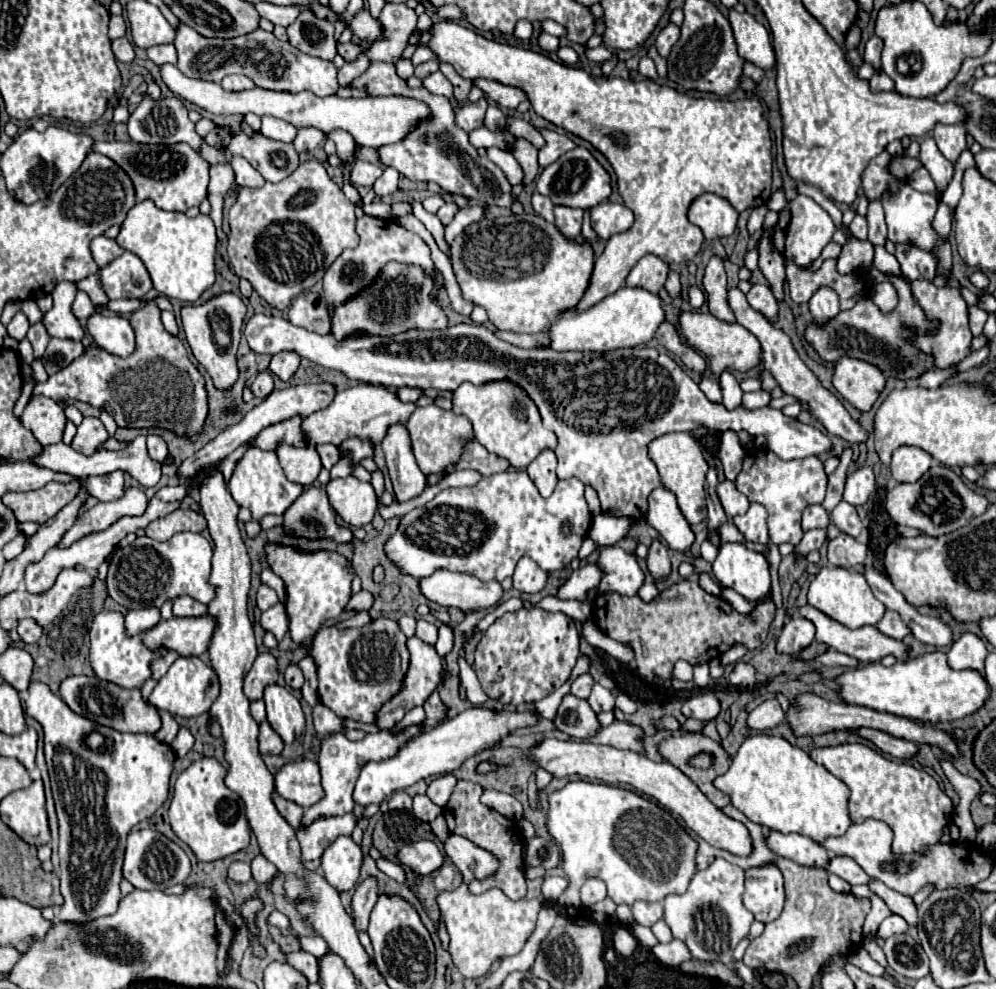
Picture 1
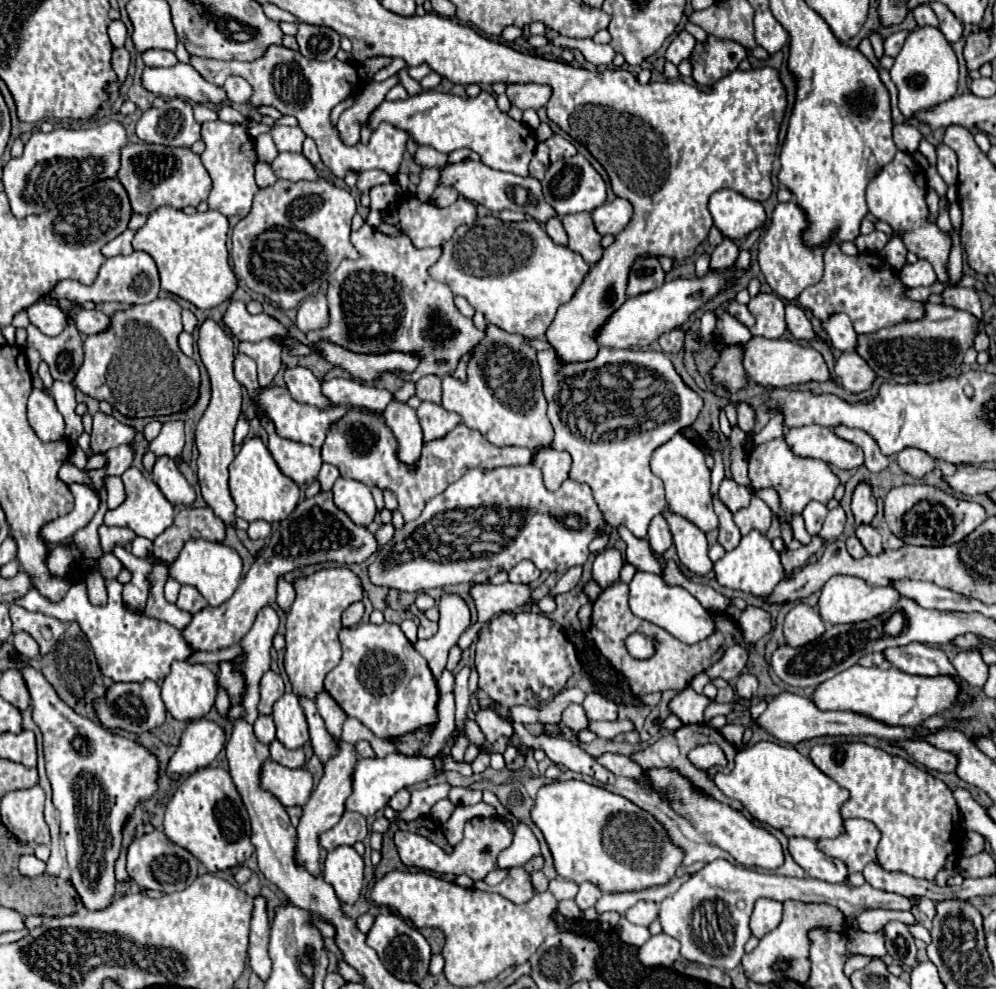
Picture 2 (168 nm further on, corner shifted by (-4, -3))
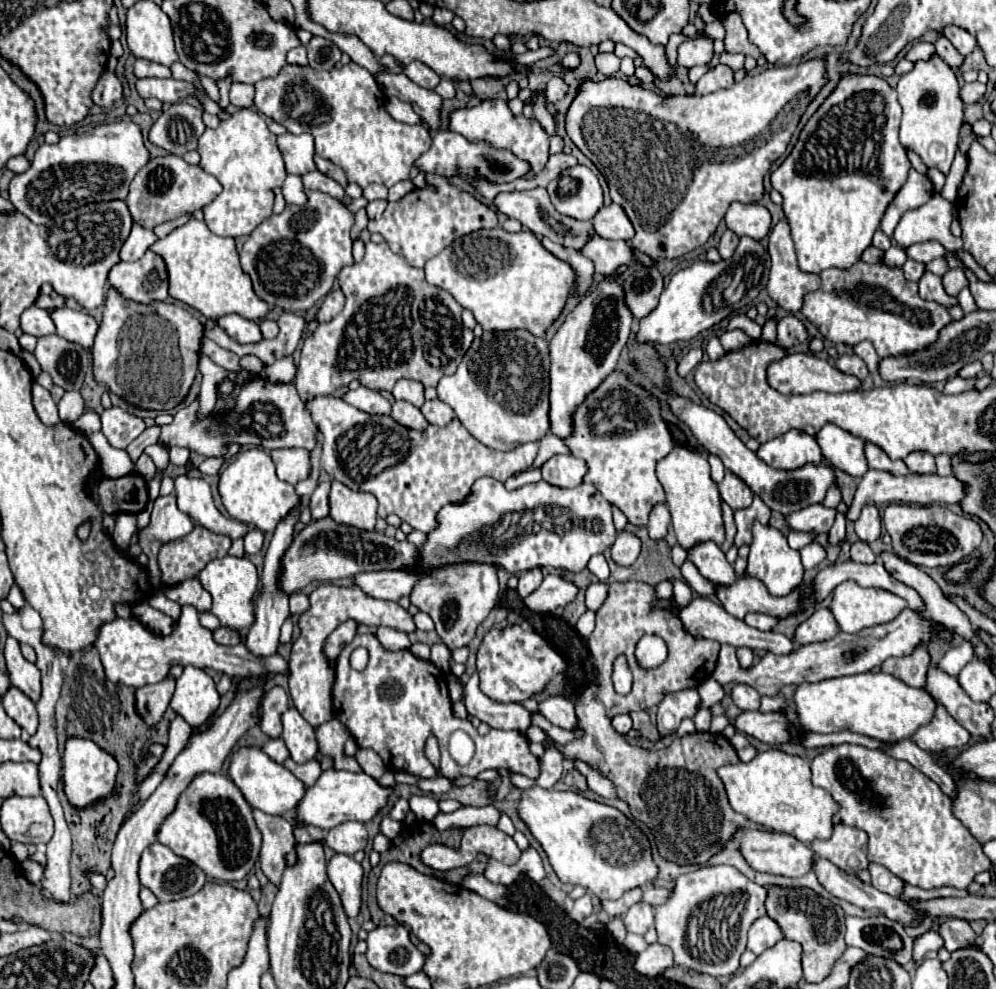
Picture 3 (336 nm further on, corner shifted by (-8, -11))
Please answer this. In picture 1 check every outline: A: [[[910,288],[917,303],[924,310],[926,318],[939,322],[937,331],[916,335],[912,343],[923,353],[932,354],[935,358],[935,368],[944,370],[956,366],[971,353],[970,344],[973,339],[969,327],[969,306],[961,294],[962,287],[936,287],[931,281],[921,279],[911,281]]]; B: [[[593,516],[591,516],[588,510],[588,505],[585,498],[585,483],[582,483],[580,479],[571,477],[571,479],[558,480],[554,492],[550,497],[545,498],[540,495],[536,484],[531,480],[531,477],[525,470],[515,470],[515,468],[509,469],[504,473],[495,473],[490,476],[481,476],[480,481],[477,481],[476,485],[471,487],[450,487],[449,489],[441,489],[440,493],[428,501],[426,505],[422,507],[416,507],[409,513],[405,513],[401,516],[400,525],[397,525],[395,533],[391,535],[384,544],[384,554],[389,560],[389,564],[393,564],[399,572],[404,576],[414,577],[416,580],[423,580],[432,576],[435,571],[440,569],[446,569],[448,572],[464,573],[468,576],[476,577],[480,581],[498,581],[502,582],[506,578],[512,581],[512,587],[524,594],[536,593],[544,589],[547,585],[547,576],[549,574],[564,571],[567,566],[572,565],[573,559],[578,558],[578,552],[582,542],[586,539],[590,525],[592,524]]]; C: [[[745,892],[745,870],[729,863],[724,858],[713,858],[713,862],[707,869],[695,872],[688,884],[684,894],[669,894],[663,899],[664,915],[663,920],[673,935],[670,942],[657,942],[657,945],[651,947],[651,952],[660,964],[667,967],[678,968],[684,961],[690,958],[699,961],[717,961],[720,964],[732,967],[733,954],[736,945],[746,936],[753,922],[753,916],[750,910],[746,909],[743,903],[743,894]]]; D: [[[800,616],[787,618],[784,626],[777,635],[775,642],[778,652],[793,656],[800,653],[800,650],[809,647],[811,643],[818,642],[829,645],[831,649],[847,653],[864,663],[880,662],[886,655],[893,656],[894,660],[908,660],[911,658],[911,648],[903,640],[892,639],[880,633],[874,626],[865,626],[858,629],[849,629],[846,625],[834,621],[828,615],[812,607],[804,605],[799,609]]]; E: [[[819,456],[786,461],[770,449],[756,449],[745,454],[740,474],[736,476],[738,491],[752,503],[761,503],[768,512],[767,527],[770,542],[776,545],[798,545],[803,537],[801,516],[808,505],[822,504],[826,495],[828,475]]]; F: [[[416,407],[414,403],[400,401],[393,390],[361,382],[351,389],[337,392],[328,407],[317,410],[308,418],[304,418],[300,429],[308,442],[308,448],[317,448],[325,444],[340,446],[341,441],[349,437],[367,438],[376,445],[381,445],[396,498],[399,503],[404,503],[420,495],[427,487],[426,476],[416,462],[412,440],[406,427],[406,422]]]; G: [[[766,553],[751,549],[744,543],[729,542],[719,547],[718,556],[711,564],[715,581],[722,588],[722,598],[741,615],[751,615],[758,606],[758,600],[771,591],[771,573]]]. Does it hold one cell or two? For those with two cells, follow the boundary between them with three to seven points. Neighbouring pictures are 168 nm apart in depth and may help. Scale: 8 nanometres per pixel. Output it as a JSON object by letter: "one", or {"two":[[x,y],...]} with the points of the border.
{"A":"one","B":{"two":[[548,574],[529,556],[525,555],[515,564],[510,578]]},"C":{"two":[[673,938],[678,938],[688,949],[692,957]]},"D":{"two":[[800,616],[806,617],[813,624],[815,628],[815,641]]},"E":"one","F":{"two":[[405,424],[403,422],[391,424],[384,433],[381,444]]},"G":{"two":[[722,588],[733,588],[746,598],[757,600]]}}

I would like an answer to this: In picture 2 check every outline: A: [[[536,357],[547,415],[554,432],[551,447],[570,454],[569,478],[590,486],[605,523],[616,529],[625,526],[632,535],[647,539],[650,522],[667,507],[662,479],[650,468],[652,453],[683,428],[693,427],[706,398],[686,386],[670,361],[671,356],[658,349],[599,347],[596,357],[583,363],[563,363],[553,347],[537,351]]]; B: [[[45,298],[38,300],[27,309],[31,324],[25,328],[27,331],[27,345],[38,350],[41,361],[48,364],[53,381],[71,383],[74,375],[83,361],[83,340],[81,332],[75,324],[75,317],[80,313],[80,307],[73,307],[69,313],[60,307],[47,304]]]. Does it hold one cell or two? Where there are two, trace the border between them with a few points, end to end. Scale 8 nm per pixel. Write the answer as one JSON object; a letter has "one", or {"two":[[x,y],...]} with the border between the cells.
{"A":"one","B":{"two":[[68,314],[65,328],[57,335],[45,335],[35,325],[31,324]]}}

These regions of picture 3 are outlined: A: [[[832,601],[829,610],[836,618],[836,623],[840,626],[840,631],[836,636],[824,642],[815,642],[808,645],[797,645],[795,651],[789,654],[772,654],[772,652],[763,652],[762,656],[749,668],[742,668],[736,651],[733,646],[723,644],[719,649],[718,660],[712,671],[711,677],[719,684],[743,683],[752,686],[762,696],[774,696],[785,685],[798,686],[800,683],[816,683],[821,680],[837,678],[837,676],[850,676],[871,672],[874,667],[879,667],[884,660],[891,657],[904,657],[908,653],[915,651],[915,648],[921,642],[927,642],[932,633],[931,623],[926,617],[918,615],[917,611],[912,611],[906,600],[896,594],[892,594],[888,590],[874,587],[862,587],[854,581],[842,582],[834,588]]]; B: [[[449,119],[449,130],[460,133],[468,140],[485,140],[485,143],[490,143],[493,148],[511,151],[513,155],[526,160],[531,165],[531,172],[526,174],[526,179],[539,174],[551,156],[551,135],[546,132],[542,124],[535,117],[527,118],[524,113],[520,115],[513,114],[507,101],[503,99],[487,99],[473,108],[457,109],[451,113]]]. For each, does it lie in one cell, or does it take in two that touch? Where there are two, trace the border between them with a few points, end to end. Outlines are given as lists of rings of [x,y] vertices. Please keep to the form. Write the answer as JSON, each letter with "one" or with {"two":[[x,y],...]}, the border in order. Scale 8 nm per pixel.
{"A":{"two":[[908,607],[885,623],[864,627],[857,632],[848,633],[841,631]]},"B":"one"}

